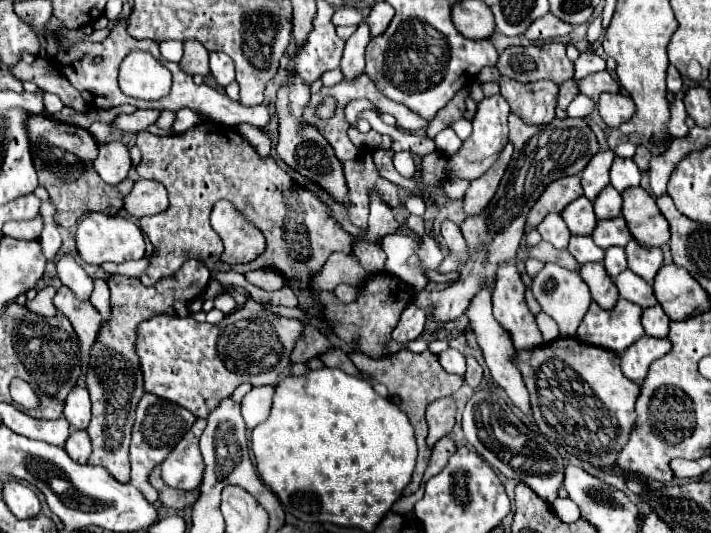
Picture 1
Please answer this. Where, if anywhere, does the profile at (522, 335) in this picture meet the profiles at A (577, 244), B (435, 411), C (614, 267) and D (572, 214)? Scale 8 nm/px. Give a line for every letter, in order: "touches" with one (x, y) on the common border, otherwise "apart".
A: apart
B: apart
C: apart
D: apart

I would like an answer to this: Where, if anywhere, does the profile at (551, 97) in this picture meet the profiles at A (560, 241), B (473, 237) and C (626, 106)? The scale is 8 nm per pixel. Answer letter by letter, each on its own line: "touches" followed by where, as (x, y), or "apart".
A: apart
B: touches (528, 123)
C: apart

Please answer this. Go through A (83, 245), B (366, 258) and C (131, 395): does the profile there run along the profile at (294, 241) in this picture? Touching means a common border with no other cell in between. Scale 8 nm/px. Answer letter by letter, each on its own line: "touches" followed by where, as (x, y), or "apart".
A: touches (140, 228)
B: touches (352, 245)
C: touches (174, 271)

